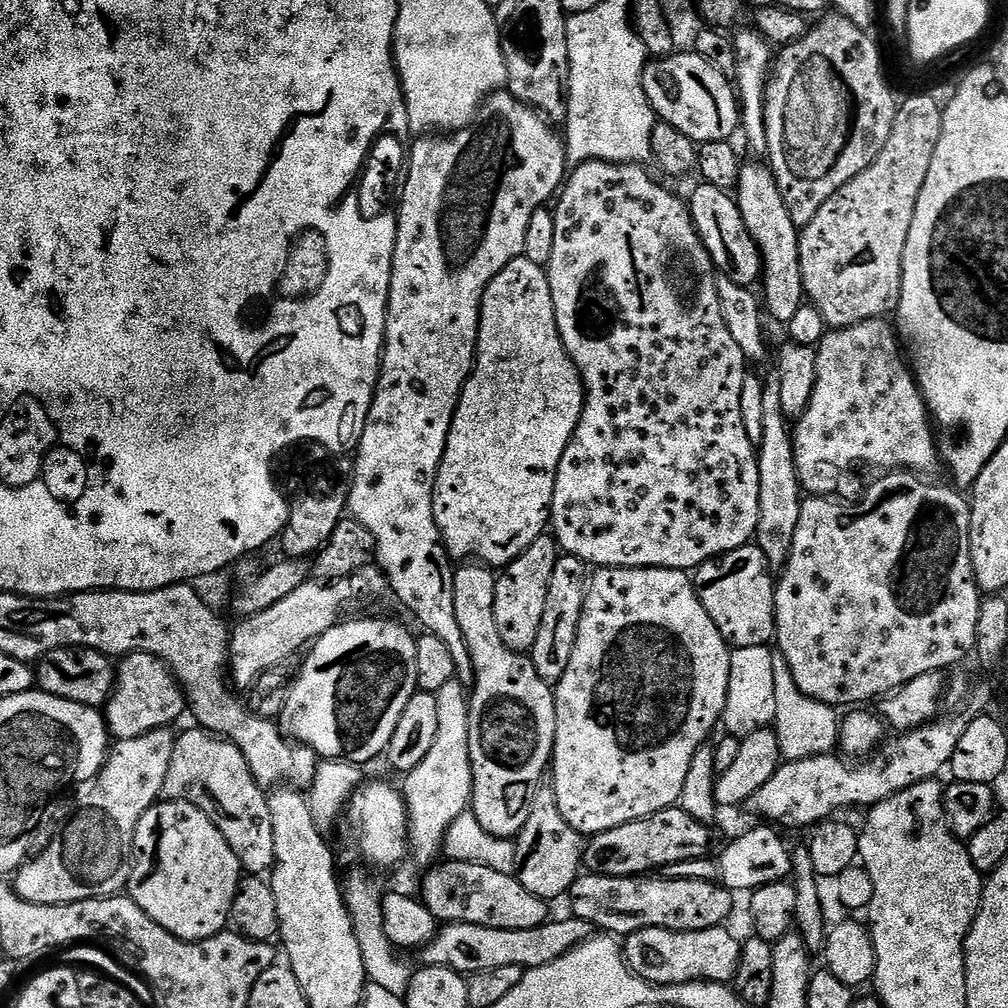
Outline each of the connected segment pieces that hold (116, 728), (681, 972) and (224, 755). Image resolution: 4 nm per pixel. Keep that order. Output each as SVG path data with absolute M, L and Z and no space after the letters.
M132 652L119 661L116 685L112 687L112 696L103 709L108 735L113 741L138 738L147 732L175 725L175 720L185 712L184 689L172 669L158 657L145 652Z
M721 926L701 932L675 932L661 928L638 930L623 941L624 960L632 973L641 976L647 984L662 987L696 981L728 984L736 979L741 941L735 940L726 929Z
M199 726L179 733L174 754L170 754L162 796L166 800L181 800L198 806L198 810L218 826L245 873L271 873L275 850L268 797L254 774L250 774L250 766L246 766L242 752L230 741L213 736Z

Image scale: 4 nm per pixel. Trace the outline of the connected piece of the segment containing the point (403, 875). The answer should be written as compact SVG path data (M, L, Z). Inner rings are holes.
M457 679L446 682L446 686L436 692L436 697L438 735L434 738L434 746L430 749L430 754L426 754L422 766L407 773L403 777L404 784L402 783L404 804L408 807L410 859L395 873L396 881L390 885L390 891L403 896L421 895L424 873L441 859L444 839L454 818L469 811L472 802L469 697Z

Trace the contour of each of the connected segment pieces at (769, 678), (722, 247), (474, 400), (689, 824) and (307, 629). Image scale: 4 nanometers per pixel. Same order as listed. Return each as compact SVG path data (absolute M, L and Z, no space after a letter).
M769 645L732 648L730 658L730 690L722 717L723 731L729 736L743 738L776 722L777 695L774 694L773 649Z
M703 182L697 185L692 192L692 200L687 201L688 211L692 213L692 224L696 227L700 241L706 246L717 273L740 288L755 285L755 280L757 283L762 276L760 248L754 242L750 230L746 230L746 222L736 204L735 195L727 189Z
M524 255L520 256L508 263L486 286L486 294L482 298L482 306L480 307L476 364L472 367L472 375L469 376L468 381L464 384L464 389L460 392L460 399L456 401L456 413L450 426L446 450L442 454L440 472L436 475L434 522L440 531L444 549L447 550L453 561L479 562L493 570L502 570L507 564L514 562L514 558L518 558L518 554L522 554L522 550L526 550L526 546L530 546L530 542L545 535L550 524L554 478L558 474L558 462L562 462L562 454L572 440L574 430L582 418L583 409L584 383L580 377L580 371L574 366L574 362L560 337L558 322L554 314L554 298L550 294L550 282L545 265L535 264L526 259Z
M678 806L662 810L645 820L635 820L626 826L614 826L614 830L606 830L602 834L591 837L584 850L584 864L589 873L597 876L634 876L643 877L645 874L656 874L659 870L666 870L671 864L702 860L709 855L708 852L709 825L698 822L686 814Z
M375 562L365 565L352 576L344 577L341 580L317 582L315 579L309 578L302 586L298 586L298 590L294 590L289 596L282 598L282 602L270 606L270 610L262 610L262 614L245 616L239 621L240 625L237 628L231 629L228 642L228 671L231 683L237 689L252 689L258 682L258 678L262 678L262 674L273 672L281 664L289 663L295 652L303 653L318 637L329 632L335 624L341 623L342 617L345 615L345 613L343 614L344 608L350 607L351 604L368 604L371 600L380 600L384 595L387 597L389 592L386 574Z

